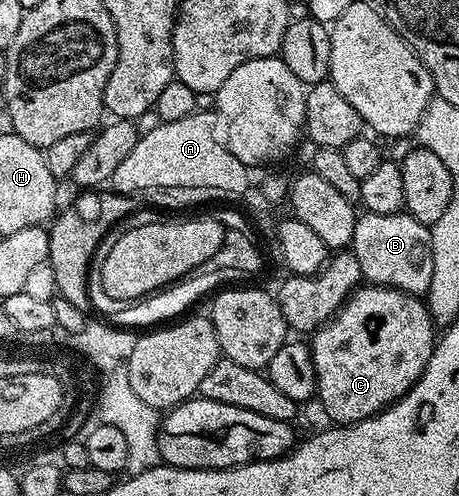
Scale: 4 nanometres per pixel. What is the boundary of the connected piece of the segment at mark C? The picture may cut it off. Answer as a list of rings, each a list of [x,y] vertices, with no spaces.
[[[381,284],[357,287],[344,301],[343,308],[327,324],[317,328],[310,340],[316,396],[325,414],[332,419],[329,421],[336,426],[356,424],[359,420],[369,420],[394,401],[401,400],[426,370],[426,362],[430,362],[437,339],[432,314],[421,297],[411,296],[397,288],[384,288]]]

